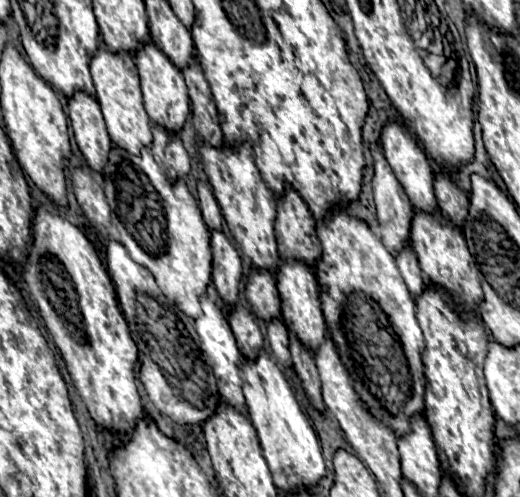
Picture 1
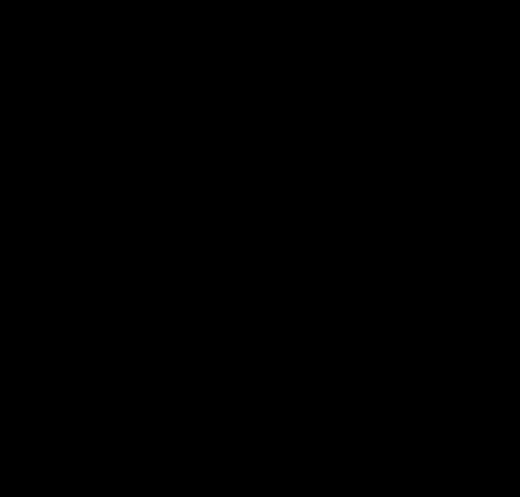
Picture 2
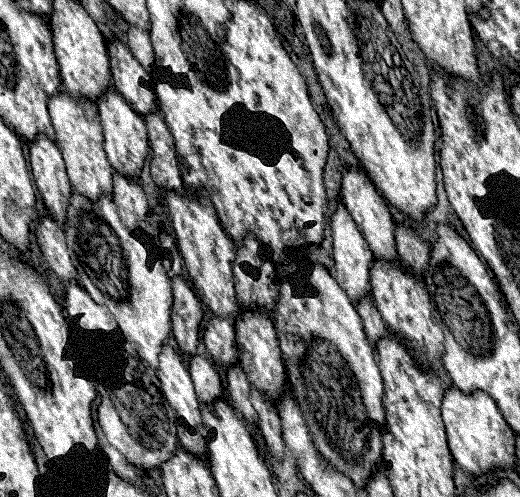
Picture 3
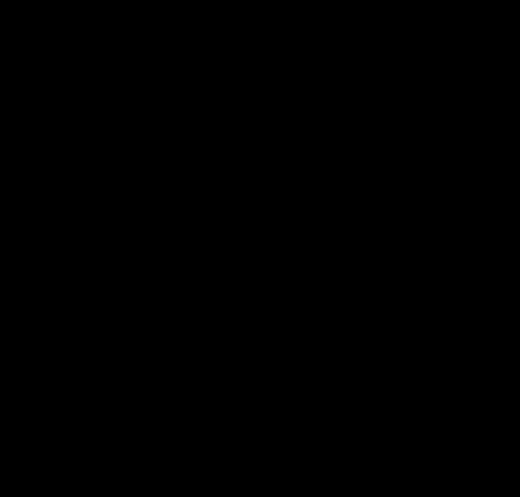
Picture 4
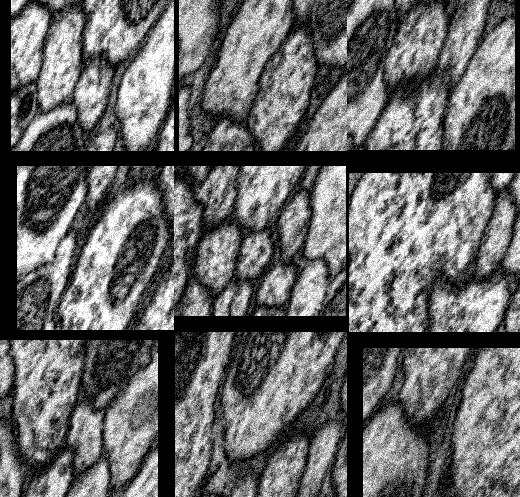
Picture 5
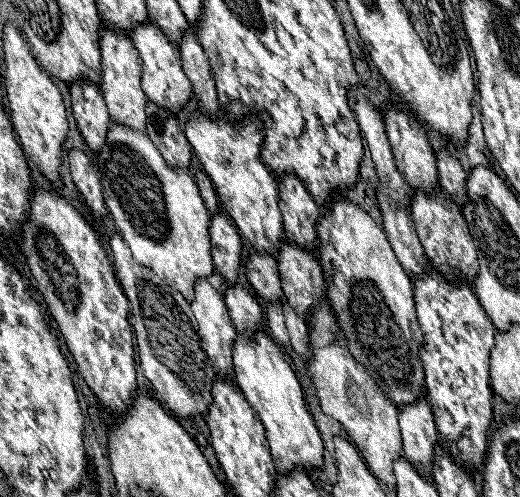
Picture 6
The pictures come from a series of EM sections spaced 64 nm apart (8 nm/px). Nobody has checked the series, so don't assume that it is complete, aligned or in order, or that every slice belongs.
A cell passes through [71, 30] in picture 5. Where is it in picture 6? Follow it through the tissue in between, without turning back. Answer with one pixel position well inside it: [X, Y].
[122, 67]

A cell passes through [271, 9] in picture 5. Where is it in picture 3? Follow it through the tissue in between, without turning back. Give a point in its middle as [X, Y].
[246, 486]

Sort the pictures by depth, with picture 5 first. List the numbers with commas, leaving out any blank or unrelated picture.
5, 6, 1, 3

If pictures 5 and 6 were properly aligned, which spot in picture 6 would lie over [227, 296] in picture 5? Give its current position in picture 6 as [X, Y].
[291, 312]

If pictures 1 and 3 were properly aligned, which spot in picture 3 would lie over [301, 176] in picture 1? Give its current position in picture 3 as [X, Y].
[261, 217]

